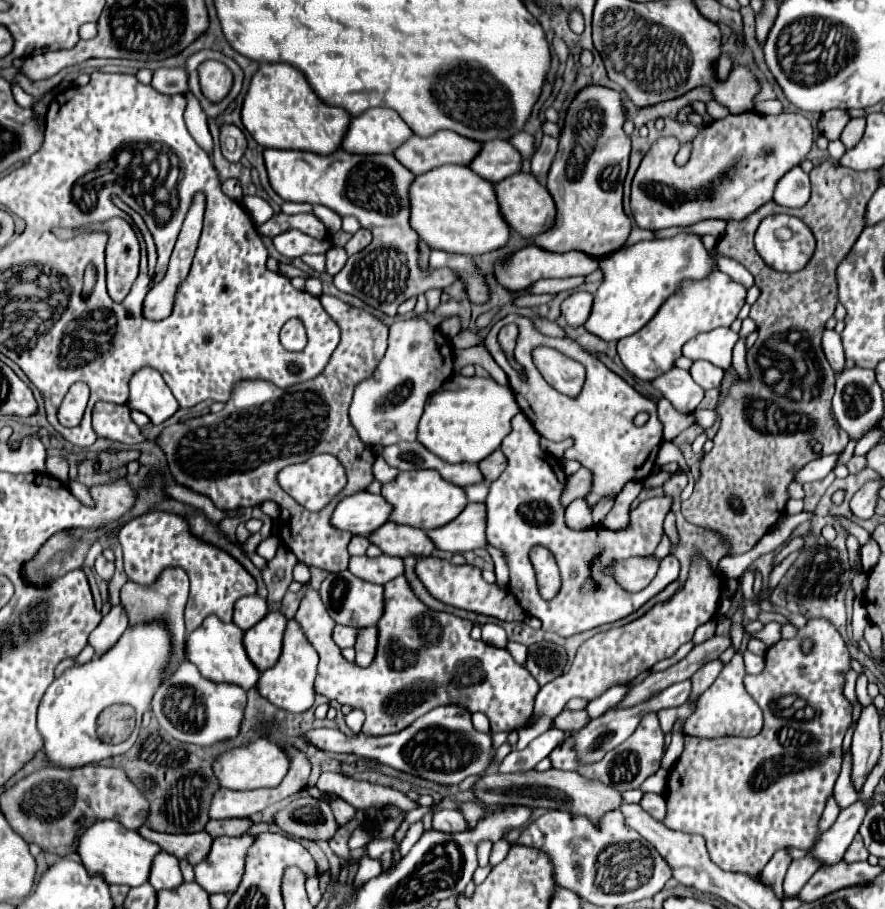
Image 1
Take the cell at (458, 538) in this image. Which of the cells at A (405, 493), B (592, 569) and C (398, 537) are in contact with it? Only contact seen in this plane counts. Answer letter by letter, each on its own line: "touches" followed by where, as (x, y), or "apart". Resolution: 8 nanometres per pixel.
A: touches (448, 522)
B: touches (485, 522)
C: touches (431, 541)

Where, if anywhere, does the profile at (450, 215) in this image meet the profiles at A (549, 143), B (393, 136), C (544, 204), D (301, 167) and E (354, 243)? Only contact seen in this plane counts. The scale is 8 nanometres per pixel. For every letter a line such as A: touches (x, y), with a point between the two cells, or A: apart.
A: apart
B: apart
C: touches (499, 210)
D: touches (409, 211)
E: apart

